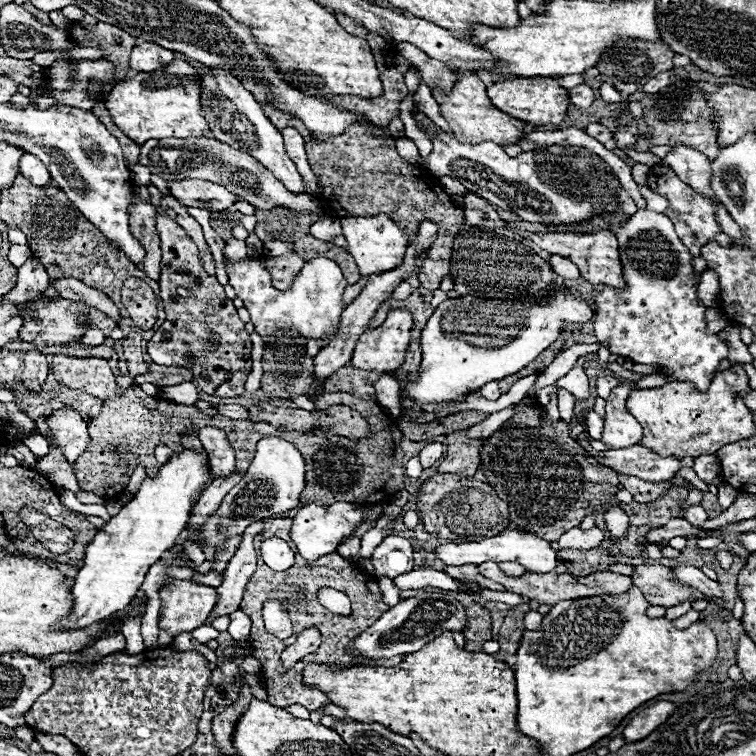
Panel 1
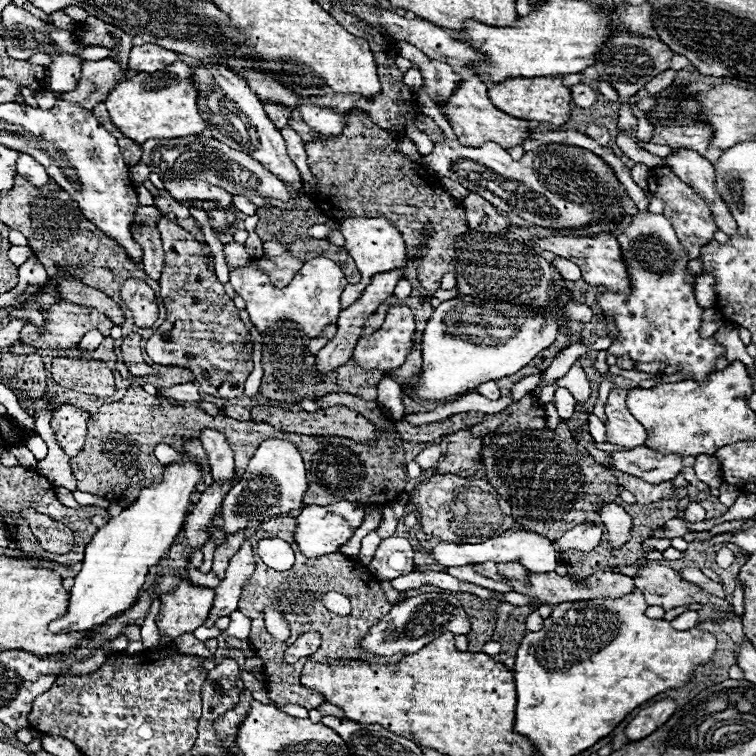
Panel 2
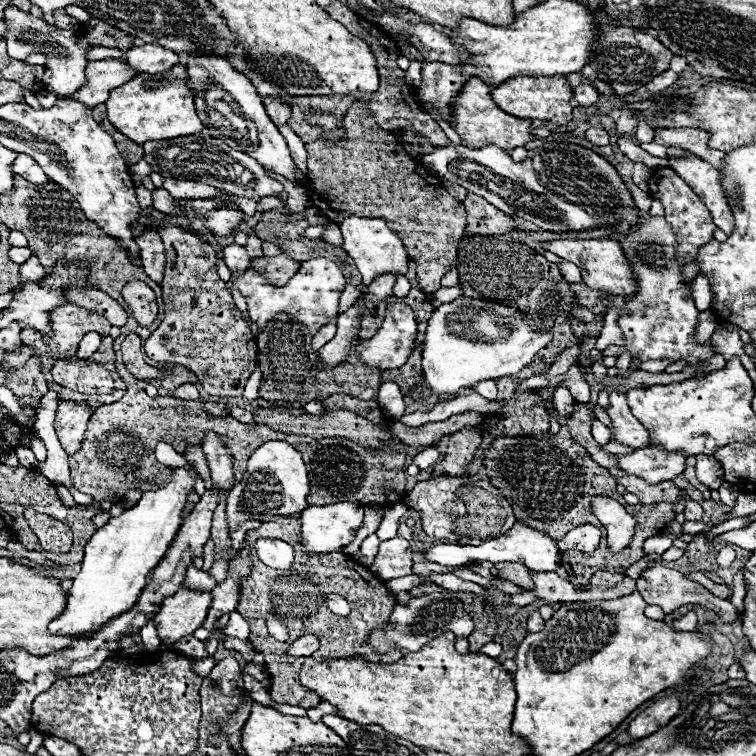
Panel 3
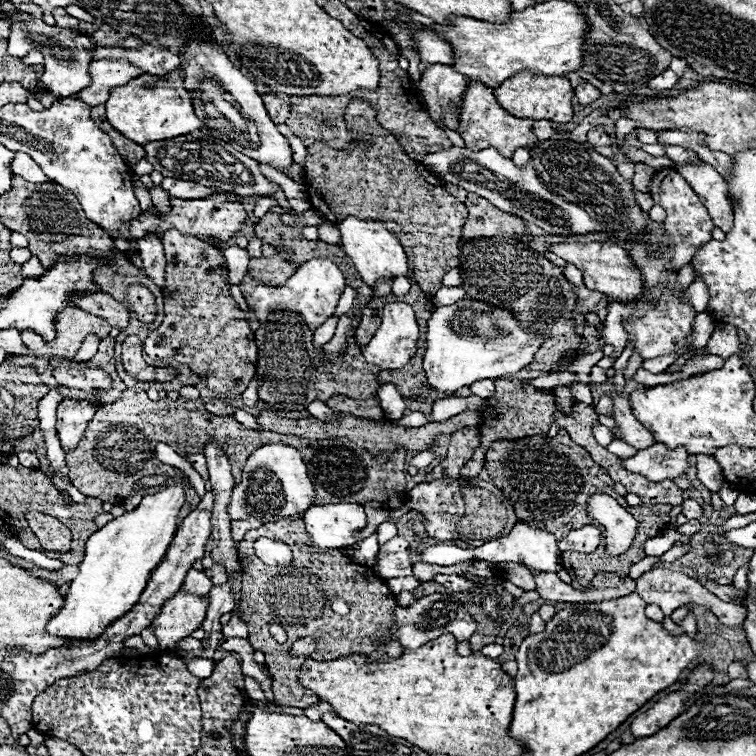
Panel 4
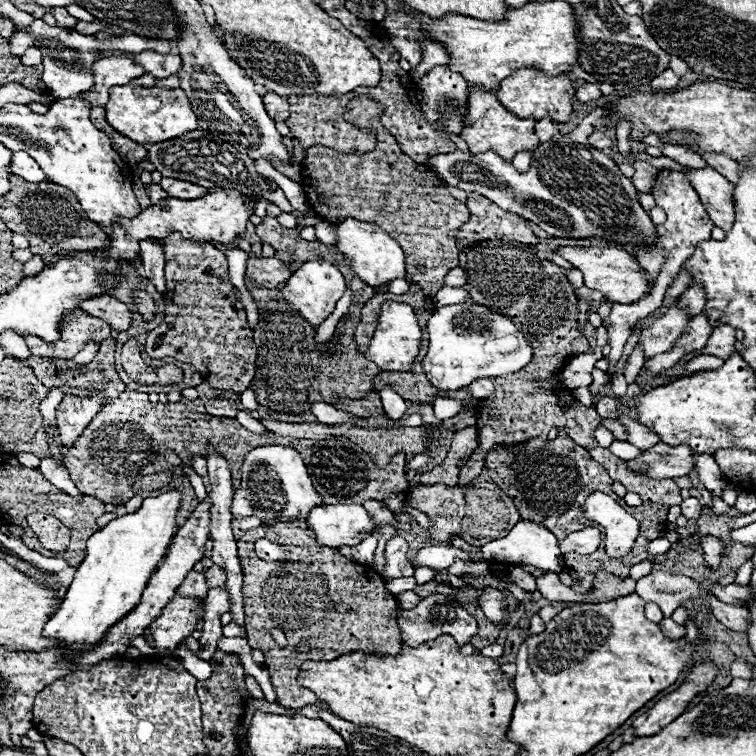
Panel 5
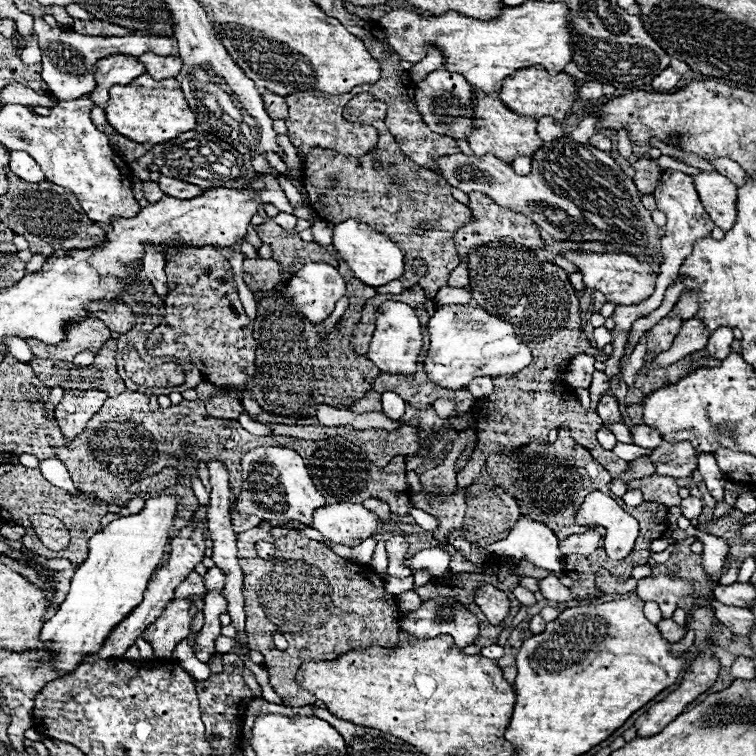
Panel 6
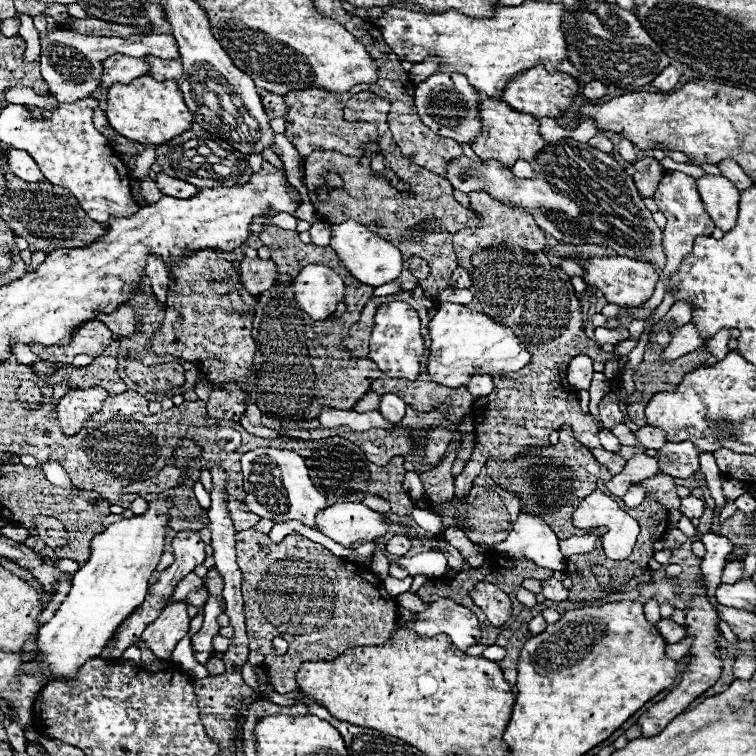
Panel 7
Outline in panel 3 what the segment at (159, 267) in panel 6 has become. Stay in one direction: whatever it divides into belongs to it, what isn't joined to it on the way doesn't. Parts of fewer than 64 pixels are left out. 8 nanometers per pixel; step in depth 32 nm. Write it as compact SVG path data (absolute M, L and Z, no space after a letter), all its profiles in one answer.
M146 228L142 232L142 236L134 236L136 244L142 250L142 270L156 282L162 282L162 274L164 274L164 248L162 248L162 240L160 234L154 228Z

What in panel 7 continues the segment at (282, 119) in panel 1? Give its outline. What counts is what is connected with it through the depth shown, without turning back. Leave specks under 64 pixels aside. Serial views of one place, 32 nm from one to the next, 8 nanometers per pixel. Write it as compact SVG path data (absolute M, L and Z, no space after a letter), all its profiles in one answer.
M262 92L262 104L264 104L264 110L270 118L278 118L278 116L284 116L286 114L286 104L284 104L284 98L278 96L278 94L272 94L272 92Z

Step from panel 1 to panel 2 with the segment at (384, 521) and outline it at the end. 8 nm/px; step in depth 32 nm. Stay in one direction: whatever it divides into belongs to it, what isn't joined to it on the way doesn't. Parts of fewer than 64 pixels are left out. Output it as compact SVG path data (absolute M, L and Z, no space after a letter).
M372 530L370 534L366 534L364 536L364 540L362 540L362 548L360 548L360 554L358 554L358 562L362 562L362 564L368 564L370 560L372 560L372 556L374 556L374 550L378 548L378 544L382 542L382 538L378 536L378 530Z

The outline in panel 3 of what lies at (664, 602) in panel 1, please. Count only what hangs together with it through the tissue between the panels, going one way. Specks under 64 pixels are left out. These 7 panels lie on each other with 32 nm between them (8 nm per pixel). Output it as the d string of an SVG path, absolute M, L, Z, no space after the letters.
M654 564L654 566L648 566L646 570L640 572L640 578L636 578L636 586L638 586L638 592L644 596L644 600L648 604L656 604L660 606L666 614L668 612L674 612L676 608L684 606L684 604L702 604L704 608L710 608L714 610L724 622L736 622L738 618L742 618L742 614L728 602L728 600L722 600L722 598L716 598L712 596L706 588L702 588L700 584L684 578L684 574L672 570L672 568L666 568L666 566L660 566L660 564Z

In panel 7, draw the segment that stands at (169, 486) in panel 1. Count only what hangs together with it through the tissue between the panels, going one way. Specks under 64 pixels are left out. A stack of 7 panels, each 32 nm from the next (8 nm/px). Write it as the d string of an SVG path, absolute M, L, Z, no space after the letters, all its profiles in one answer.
M170 498L152 500L144 514L122 518L92 538L90 558L72 576L72 590L54 618L40 626L38 652L42 652L42 656L28 664L26 672L34 674L36 670L46 670L54 680L74 678L84 662L102 652L116 628L144 602L148 580L166 546L164 534L170 524L172 508Z

